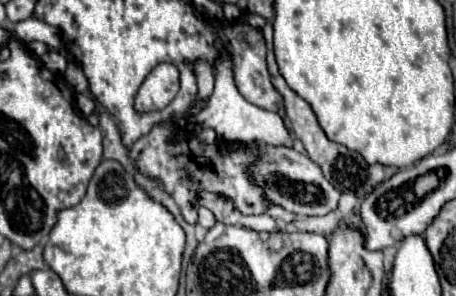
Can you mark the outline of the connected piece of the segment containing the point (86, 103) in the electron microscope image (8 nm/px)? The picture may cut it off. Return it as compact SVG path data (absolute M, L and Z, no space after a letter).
M76 94L76 106L82 112L82 116L90 116L94 112L94 100L84 94Z

